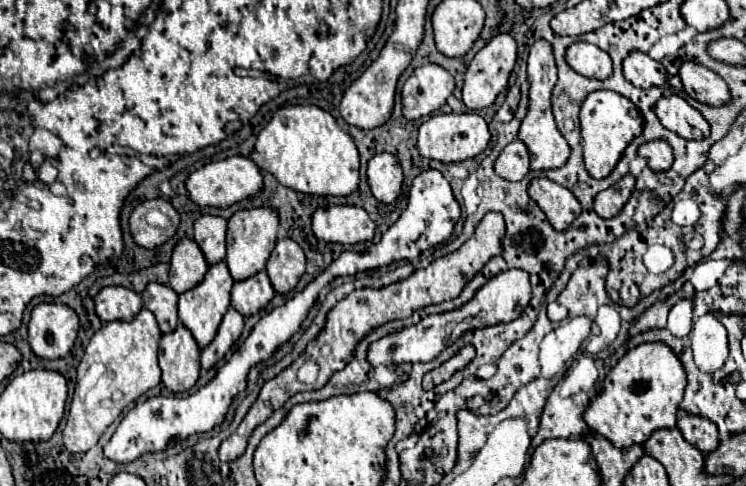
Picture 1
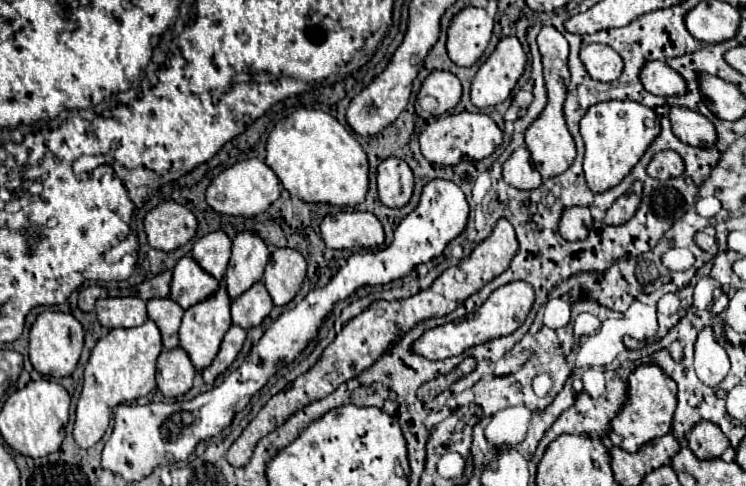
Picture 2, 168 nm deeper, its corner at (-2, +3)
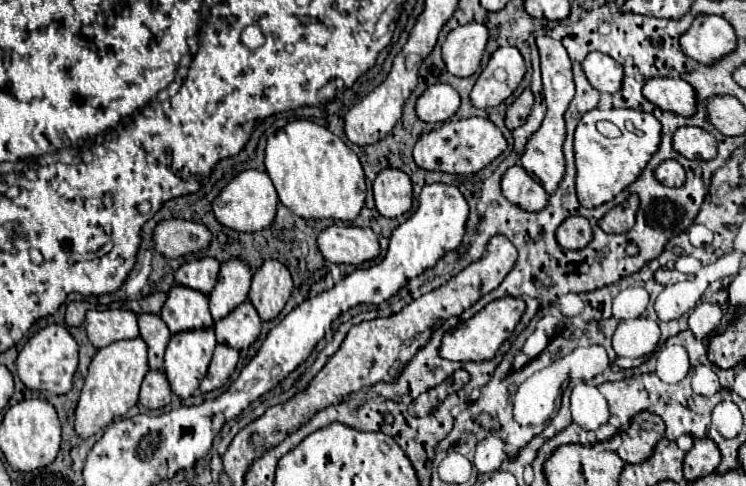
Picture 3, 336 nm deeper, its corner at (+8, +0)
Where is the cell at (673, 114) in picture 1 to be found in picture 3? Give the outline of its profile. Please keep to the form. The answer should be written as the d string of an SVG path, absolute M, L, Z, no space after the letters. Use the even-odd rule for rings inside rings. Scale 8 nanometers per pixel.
M680 127L674 133L674 149L686 159L714 159L716 139L700 127Z

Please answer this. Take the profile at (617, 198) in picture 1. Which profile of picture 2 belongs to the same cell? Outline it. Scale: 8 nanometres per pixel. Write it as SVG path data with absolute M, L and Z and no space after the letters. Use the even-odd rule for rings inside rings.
M634 182L634 186L630 188L628 194L620 196L612 206L610 210L606 212L606 218L604 222L610 224L610 226L620 226L620 224L626 224L638 210L638 204L640 204L640 182Z

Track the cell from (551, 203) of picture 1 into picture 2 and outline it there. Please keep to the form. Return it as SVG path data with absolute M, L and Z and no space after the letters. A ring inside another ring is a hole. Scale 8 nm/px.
M574 206L570 210L566 210L562 214L562 220L560 220L560 234L562 238L570 240L570 242L576 242L576 240L584 240L592 228L592 216L590 216L590 210L588 208L580 208L580 206Z

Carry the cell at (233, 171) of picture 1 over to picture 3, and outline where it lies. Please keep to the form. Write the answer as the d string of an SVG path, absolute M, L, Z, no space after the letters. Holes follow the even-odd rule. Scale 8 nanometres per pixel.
M246 169L238 175L234 175L224 189L214 197L212 201L212 211L216 219L236 231L260 231L264 227L270 227L276 215L276 205L278 205L278 195L276 189L268 177L268 173L258 171L258 169Z

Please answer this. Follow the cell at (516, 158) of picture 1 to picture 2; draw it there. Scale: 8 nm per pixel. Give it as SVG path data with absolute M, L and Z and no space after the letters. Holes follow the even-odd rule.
M518 148L504 162L502 174L504 174L504 180L518 190L534 190L534 188L540 188L544 182L526 148Z

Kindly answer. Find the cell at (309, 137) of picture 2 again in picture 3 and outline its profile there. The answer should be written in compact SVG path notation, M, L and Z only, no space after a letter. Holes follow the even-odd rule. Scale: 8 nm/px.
M294 119L268 137L266 173L270 175L280 201L304 219L352 221L366 199L366 177L358 155L332 131L306 119Z

